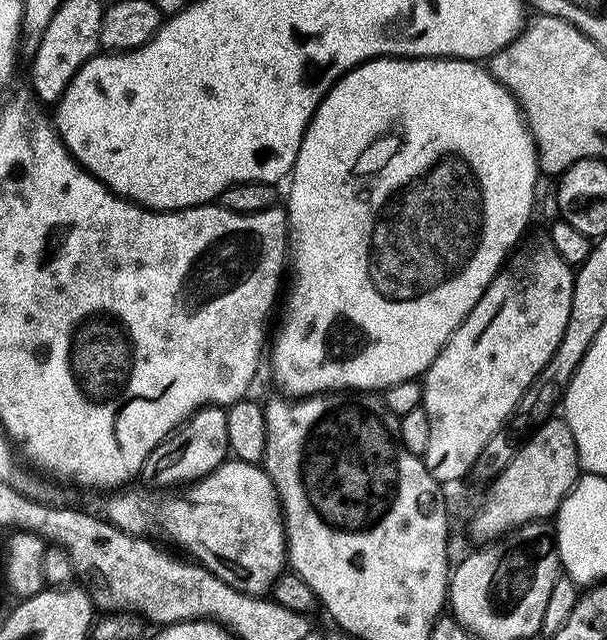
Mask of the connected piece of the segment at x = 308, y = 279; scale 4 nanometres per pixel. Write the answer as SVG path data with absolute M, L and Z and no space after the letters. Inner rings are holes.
M372 58L372 59L371 59L371 61L370 61L370 62L360 62L360 63L359 63L359 65L358 65L358 66L355 66L355 67L353 67L353 69L351 69L351 70L348 70L348 71L346 71L346 72L343 72L343 73L342 73L342 74L341 74L341 76L340 76L340 78L339 78L339 79L338 79L338 80L337 80L337 81L336 81L336 82L334 82L334 83L332 83L332 84L331 84L331 85L330 85L330 86L329 86L329 89L328 89L328 90L327 90L327 91L326 91L326 94L325 94L325 95L324 95L324 97L323 97L323 99L322 99L322 100L320 100L320 104L319 104L319 107L317 107L317 109L316 109L316 110L315 110L315 113L314 113L314 114L312 114L312 115L310 115L310 122L309 122L309 124L308 124L308 126L307 126L307 131L306 131L306 132L304 132L304 138L303 138L303 139L302 139L302 140L301 140L301 146L300 146L300 148L299 148L299 150L296 150L296 152L295 152L295 163L294 163L294 164L293 164L293 168L292 168L292 170L291 170L291 175L290 175L290 177L289 177L289 183L291 183L291 191L289 191L289 192L288 192L288 194L287 194L287 203L285 203L285 209L286 209L286 212L287 212L287 228L288 228L288 231L289 231L289 282L290 282L290 278L291 278L291 291L289 291L289 292L288 292L288 294L287 294L287 307L285 307L285 308L284 308L284 310L283 310L283 323L281 323L281 324L280 324L280 326L279 326L279 331L277 331L277 332L276 332L276 334L275 334L275 331L274 331L274 334L273 334L273 341L272 341L272 342L271 342L271 343L270 343L270 346L269 346L269 354L270 354L270 350L271 350L271 370L272 370L272 372L273 372L273 373L275 373L275 382L276 382L276 384L277 384L277 385L279 385L279 386L280 386L280 388L281 388L281 389L283 389L283 390L280 390L280 391L282 391L282 393L283 393L283 394L284 394L284 395L287 395L287 396L294 396L294 397L295 397L295 398L305 398L305 397L308 397L308 396L310 396L310 395L312 395L312 394L326 394L326 393L328 393L328 392L383 392L383 391L385 391L385 390L387 390L387 388L388 388L388 387L390 387L390 386L393 386L393 385L397 385L397 384L401 384L401 383L402 383L402 382L405 382L405 381L409 381L409 380L411 380L411 379L414 379L414 380L415 380L415 379L418 379L418 378L419 378L419 377L420 377L420 376L422 376L422 375L424 375L424 374L426 374L426 373L427 373L427 370L428 370L428 368L430 368L430 366L431 366L431 365L432 365L432 364L433 364L433 360L434 360L434 359L435 359L435 358L436 358L436 357L437 357L437 356L438 356L438 355L439 355L439 353L440 353L440 352L441 352L441 348L442 348L442 347L443 347L443 346L444 346L444 345L445 345L445 344L446 344L446 342L447 342L447 341L448 341L448 340L449 340L449 336L453 336L453 332L454 332L454 331L455 331L455 329L456 329L456 328L458 328L458 327L459 327L459 325L461 325L461 324L462 324L462 322L463 322L463 321L464 321L464 320L465 320L465 316L469 316L469 312L470 312L470 311L471 311L471 309L472 309L472 308L473 308L473 304L477 304L477 300L481 300L481 296L482 296L482 295L483 295L483 293L484 293L484 292L485 292L485 288L486 288L486 287L487 287L487 285L488 285L488 284L490 284L490 283L491 283L491 282L492 282L492 280L493 280L493 279L494 279L494 278L495 278L495 273L497 273L497 272L498 272L498 270L499 270L499 269L500 269L500 268L502 268L502 266L503 266L503 264L504 264L504 262L506 262L506 261L507 261L507 259L508 259L508 257L509 257L509 255L510 255L510 253L511 253L511 251L512 251L512 250L514 250L514 249L515 249L515 247L516 247L516 246L518 246L518 245L519 245L519 243L520 243L520 241L521 241L521 239L522 239L522 238L523 238L523 237L524 237L524 235L526 235L526 234L527 234L527 233L528 233L528 230L527 230L527 225L529 225L529 224L530 224L530 222L531 222L531 213L533 213L533 212L534 212L534 210L535 210L535 185L537 185L537 184L538 184L538 182L539 182L539 178L540 178L540 179L541 179L541 171L540 171L540 169L539 169L539 155L538 155L538 154L536 154L536 152L535 152L535 142L534 142L534 141L533 141L533 139L531 139L531 134L530 134L530 133L529 133L529 131L528 131L528 130L527 130L527 123L526 123L526 122L524 122L524 121L523 121L523 113L522 113L522 112L520 112L520 111L519 111L519 105L517 105L517 104L516 104L516 103L515 103L515 97L513 97L513 95L512 95L512 94L510 94L510 93L509 93L509 92L508 92L508 90L506 90L506 89L505 89L505 88L504 88L504 87L503 87L503 85L502 85L502 84L500 84L500 82L498 82L498 80L496 80L496 78L494 78L494 77L493 77L493 76L492 76L492 74L491 74L491 71L490 71L490 69L488 69L488 67L487 67L487 66L486 66L486 65L483 65L483 64L480 64L480 63L479 63L479 62L478 62L478 61L475 61L475 60L468 60L468 59L466 59L466 58Z

